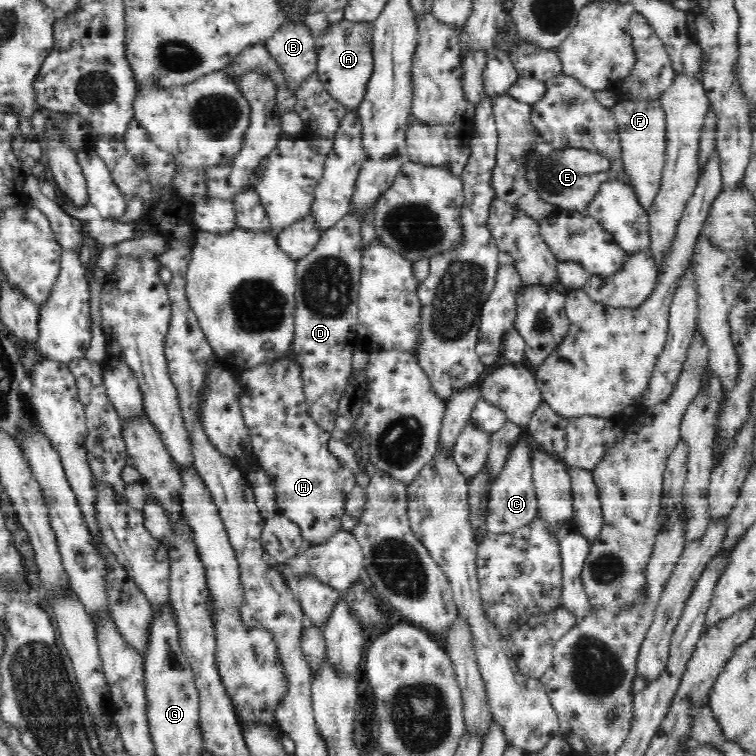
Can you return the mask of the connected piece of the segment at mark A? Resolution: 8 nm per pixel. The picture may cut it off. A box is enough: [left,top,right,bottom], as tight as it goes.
[316,19,374,110]

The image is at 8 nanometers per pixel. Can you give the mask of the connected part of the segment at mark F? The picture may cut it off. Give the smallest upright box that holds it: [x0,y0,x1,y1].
[610,100,666,211]

